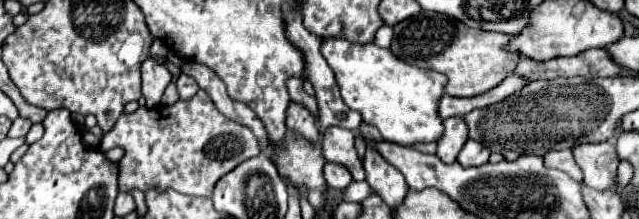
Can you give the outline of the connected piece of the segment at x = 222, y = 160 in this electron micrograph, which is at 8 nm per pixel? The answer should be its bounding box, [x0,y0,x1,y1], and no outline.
[98,90,260,198]

